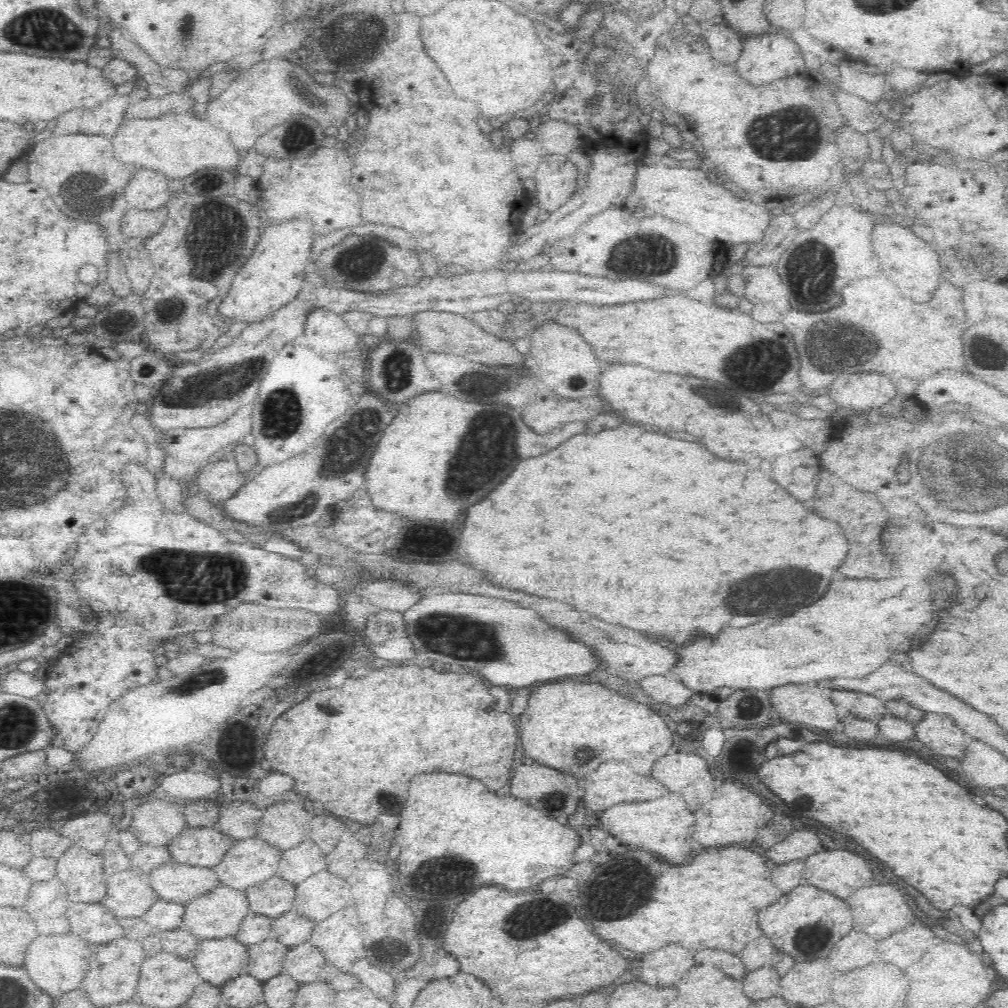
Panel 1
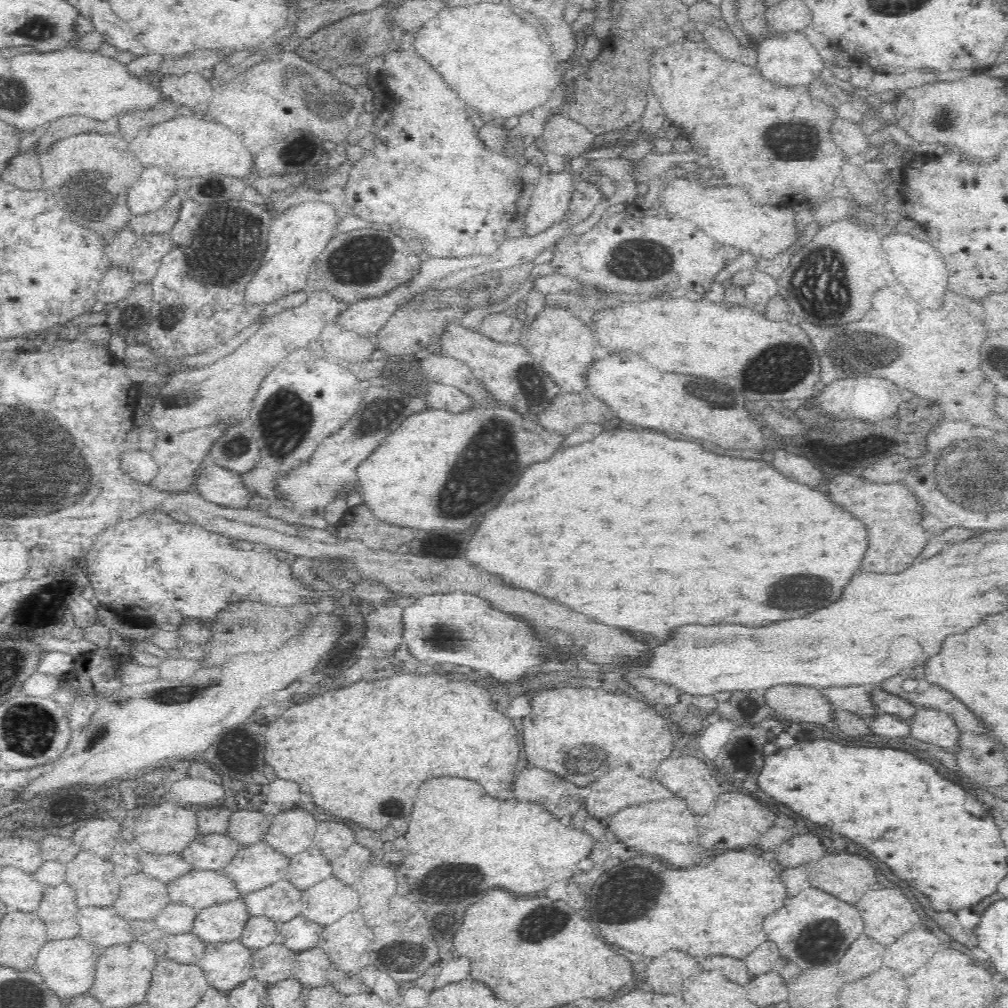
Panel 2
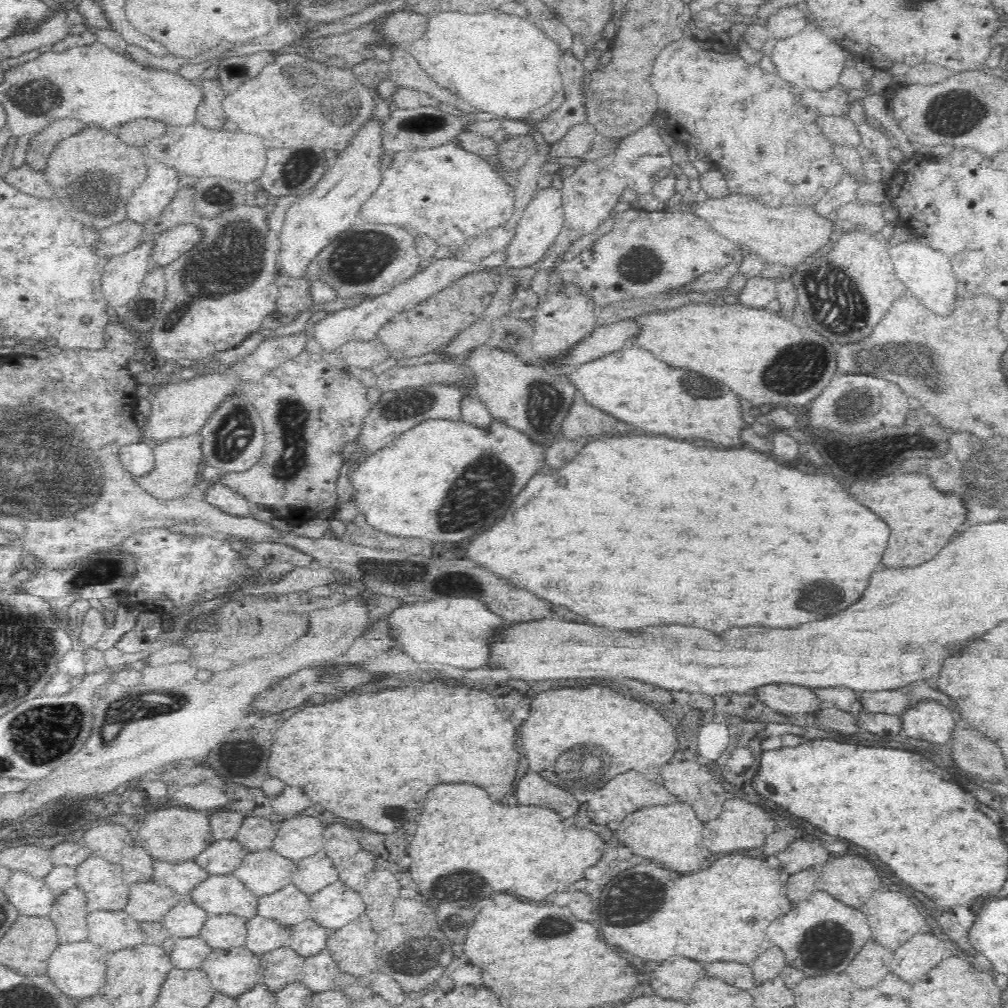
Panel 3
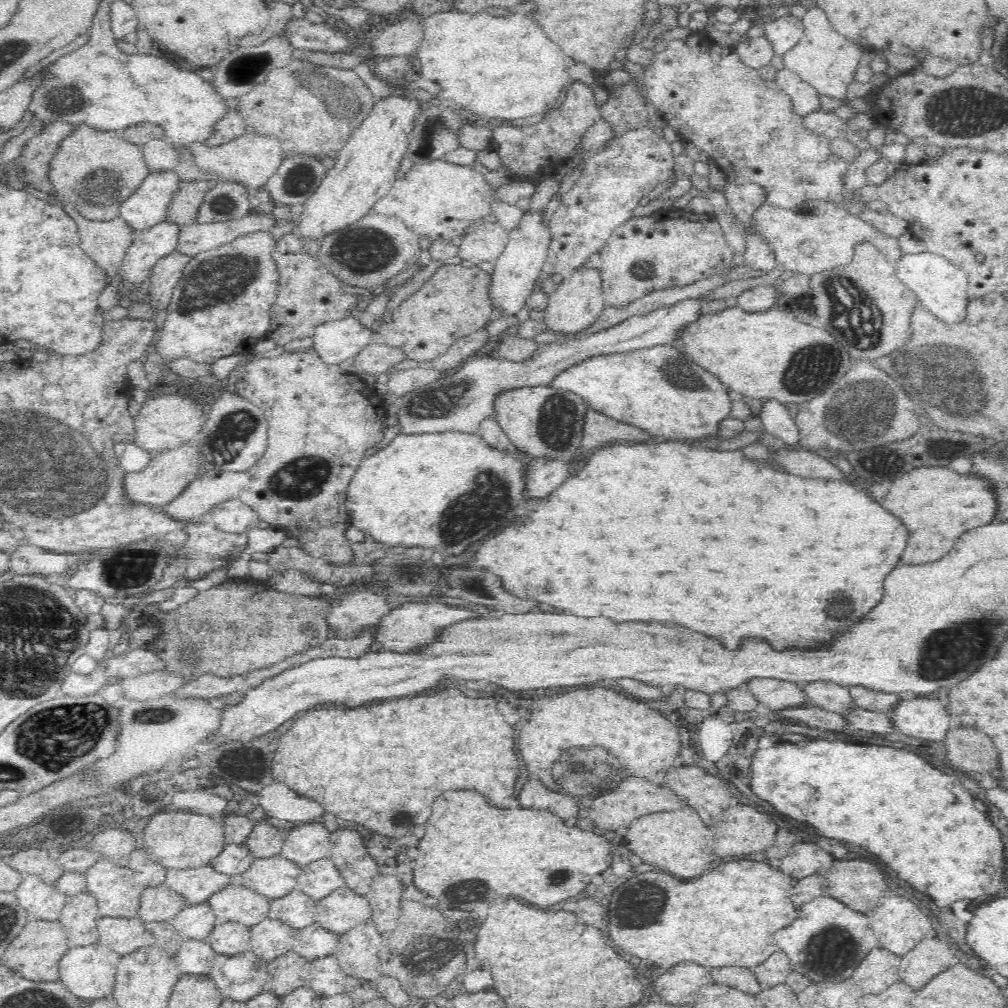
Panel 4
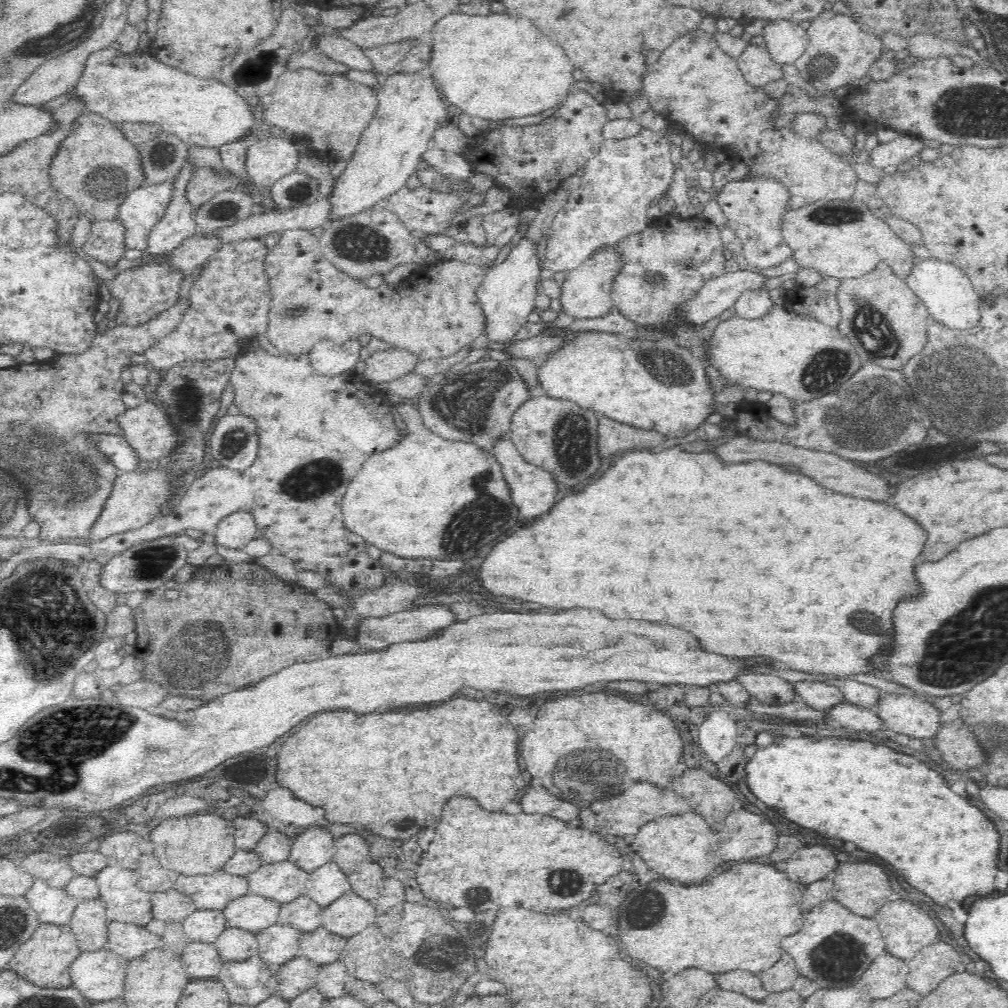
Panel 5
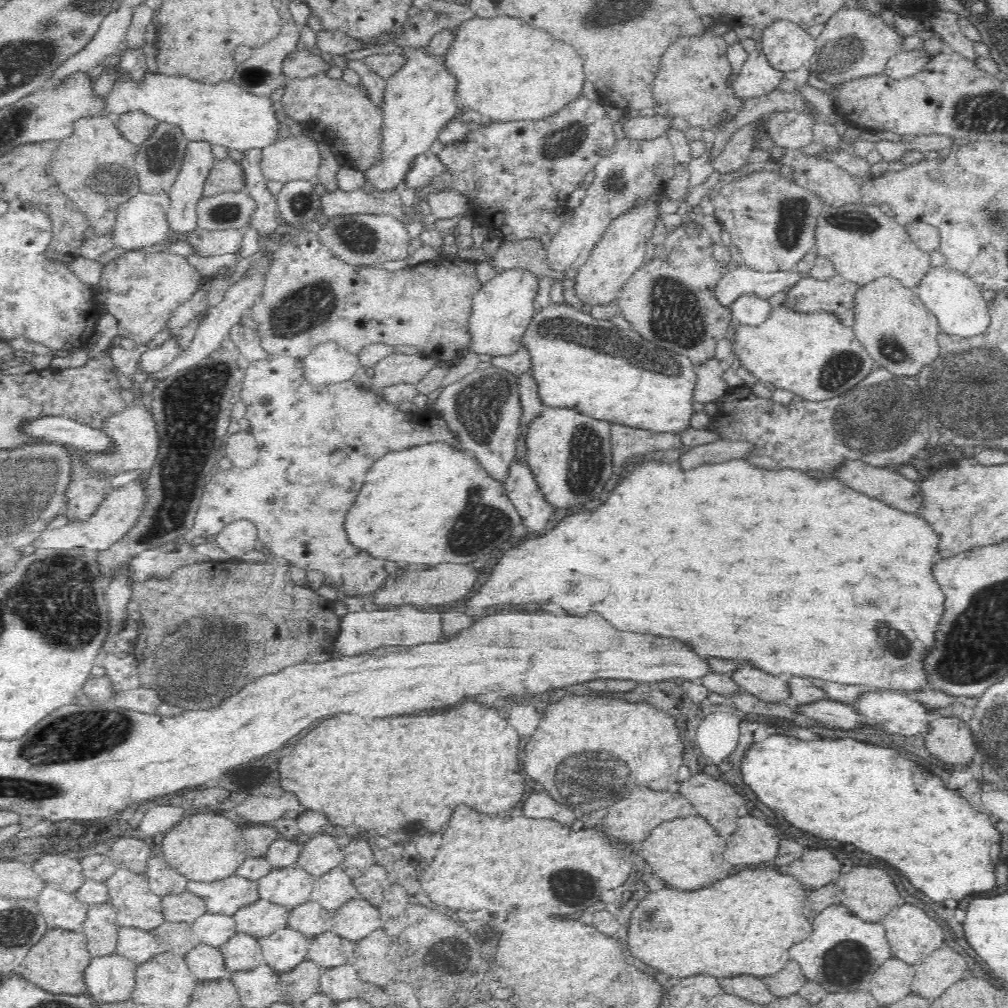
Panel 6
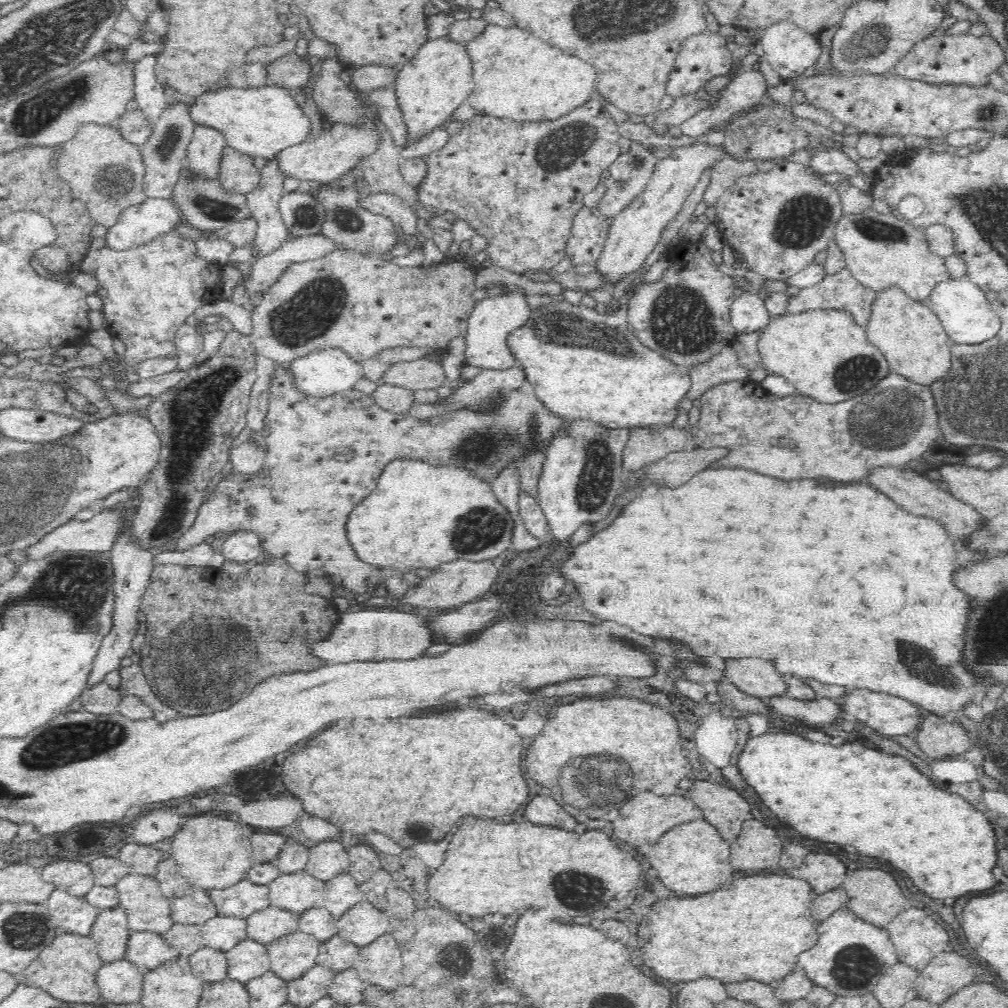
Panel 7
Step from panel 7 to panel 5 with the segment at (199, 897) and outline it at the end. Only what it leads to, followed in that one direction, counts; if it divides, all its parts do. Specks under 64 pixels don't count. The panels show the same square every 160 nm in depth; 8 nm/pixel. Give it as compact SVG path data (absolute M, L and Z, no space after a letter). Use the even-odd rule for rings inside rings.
M175 888L166 890L166 892L152 892L150 898L152 902L151 918L163 922L182 922L190 913L197 910L192 899L179 893Z

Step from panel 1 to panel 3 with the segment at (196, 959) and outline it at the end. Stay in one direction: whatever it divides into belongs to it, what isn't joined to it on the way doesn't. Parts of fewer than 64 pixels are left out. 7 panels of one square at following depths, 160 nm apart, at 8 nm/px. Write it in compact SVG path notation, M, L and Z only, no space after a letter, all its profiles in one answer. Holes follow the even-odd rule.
M242 946L212 950L204 960L204 972L218 992L236 998L260 982L261 964Z

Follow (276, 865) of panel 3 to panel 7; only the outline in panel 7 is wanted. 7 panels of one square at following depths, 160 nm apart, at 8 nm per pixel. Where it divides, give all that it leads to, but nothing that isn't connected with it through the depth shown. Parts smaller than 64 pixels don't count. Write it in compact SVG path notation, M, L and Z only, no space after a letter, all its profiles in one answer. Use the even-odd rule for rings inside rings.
M305 870L281 872L267 884L269 904L299 914L321 902L324 883Z

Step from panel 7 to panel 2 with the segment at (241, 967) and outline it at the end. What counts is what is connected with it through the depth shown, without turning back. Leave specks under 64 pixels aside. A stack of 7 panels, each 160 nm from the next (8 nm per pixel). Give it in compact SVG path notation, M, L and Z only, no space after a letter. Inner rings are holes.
M226 900L196 912L192 932L206 942L238 940L248 920L248 908L242 900Z

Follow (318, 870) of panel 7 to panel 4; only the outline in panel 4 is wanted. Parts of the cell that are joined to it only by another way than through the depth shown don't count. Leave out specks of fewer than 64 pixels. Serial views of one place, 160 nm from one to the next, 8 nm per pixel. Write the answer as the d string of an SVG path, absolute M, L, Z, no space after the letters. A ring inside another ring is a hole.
M318 822L299 823L292 830L284 832L280 854L299 866L329 857L331 852L330 833Z

